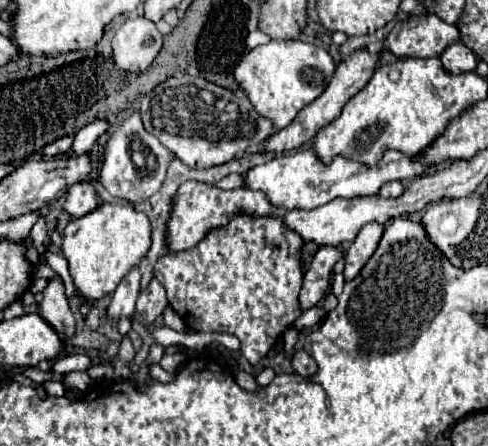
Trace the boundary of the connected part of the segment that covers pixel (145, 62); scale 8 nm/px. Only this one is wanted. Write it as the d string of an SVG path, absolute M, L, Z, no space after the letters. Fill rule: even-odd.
M144 17L128 19L112 39L114 63L128 73L142 73L162 49L162 33Z

